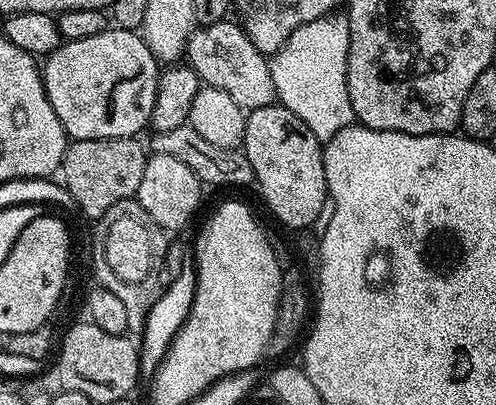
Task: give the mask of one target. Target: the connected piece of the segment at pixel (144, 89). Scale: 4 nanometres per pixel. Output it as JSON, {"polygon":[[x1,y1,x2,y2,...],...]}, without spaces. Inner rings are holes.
{"polygon":[[109,27,90,39,64,41,49,57,43,58,44,90,72,141,101,141,104,137,136,137,151,122,156,94,158,62,139,32]]}

